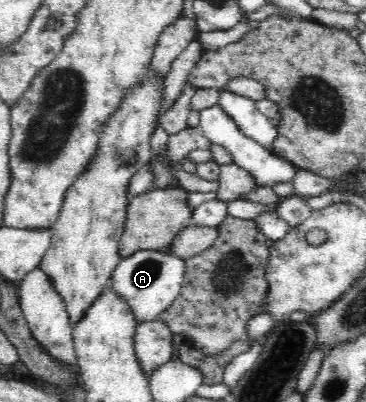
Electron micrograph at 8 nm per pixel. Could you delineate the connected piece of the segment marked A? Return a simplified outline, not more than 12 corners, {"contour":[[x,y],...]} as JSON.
{"contour":[[167,250],[121,258],[111,291],[137,324],[178,298],[184,260]]}

